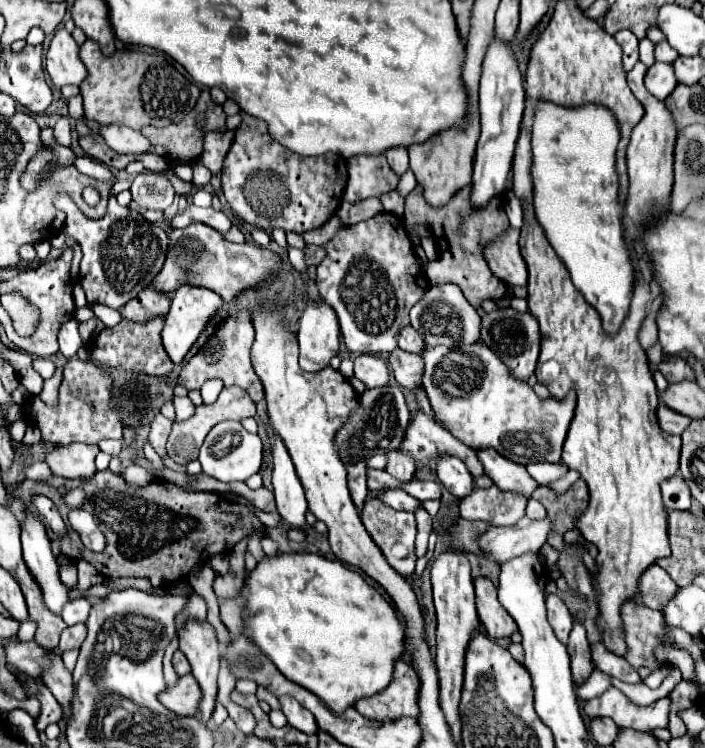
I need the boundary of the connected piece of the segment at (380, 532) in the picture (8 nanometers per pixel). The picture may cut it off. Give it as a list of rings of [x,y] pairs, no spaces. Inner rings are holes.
[[[371,494],[365,502],[365,508],[363,508],[363,514],[361,514],[361,520],[367,528],[367,532],[371,534],[371,538],[375,540],[375,544],[381,548],[383,556],[387,558],[387,562],[401,574],[401,576],[409,576],[413,574],[415,570],[415,516],[413,514],[407,514],[407,512],[399,512],[399,510],[393,510],[391,506],[387,506],[381,498]]]

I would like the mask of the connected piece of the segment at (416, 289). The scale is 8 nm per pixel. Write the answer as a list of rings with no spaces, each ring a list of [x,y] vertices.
[[[379,212],[365,222],[341,228],[323,248],[325,258],[317,266],[315,284],[339,318],[347,350],[351,354],[379,354],[397,348],[397,334],[409,324],[409,310],[429,286],[423,268],[417,266],[403,220]]]

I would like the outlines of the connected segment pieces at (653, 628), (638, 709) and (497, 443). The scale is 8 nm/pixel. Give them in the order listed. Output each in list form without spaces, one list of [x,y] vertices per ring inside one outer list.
[[[627,600],[621,606],[621,620],[627,644],[623,658],[633,668],[647,666],[651,670],[657,670],[661,664],[655,660],[653,648],[657,644],[669,644],[663,638],[663,614],[637,604],[637,600]]]
[[[609,686],[601,696],[585,700],[587,716],[609,716],[619,728],[633,728],[651,732],[653,728],[667,728],[671,698],[661,698],[651,706],[635,706],[621,690]]]
[[[481,340],[475,342],[475,344],[461,344],[459,348],[447,348],[447,346],[435,346],[435,348],[431,348],[431,346],[427,344],[427,346],[423,348],[423,354],[421,354],[421,356],[423,356],[423,362],[425,362],[423,388],[425,388],[427,396],[429,396],[429,402],[431,402],[433,410],[435,410],[435,416],[437,416],[437,420],[439,420],[455,438],[459,438],[463,444],[467,444],[467,446],[471,446],[471,448],[489,448],[489,446],[491,446],[491,448],[495,448],[503,458],[507,458],[507,460],[511,460],[511,462],[517,462],[517,464],[529,464],[529,462],[559,462],[559,460],[561,460],[563,442],[565,442],[565,436],[567,436],[567,430],[569,430],[569,422],[571,422],[573,410],[575,410],[575,388],[571,388],[569,394],[567,394],[565,398],[561,398],[561,400],[559,400],[559,398],[553,398],[553,396],[549,396],[549,398],[539,398],[527,382],[515,380],[515,376],[511,376],[511,372],[507,372],[507,366],[505,366],[501,360],[497,360],[495,352],[491,352],[491,348],[487,348]]]

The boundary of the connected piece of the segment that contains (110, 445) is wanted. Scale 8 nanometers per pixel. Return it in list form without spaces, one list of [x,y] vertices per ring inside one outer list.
[[[103,439],[98,443],[100,450],[110,456],[118,456],[122,449],[123,440]]]

